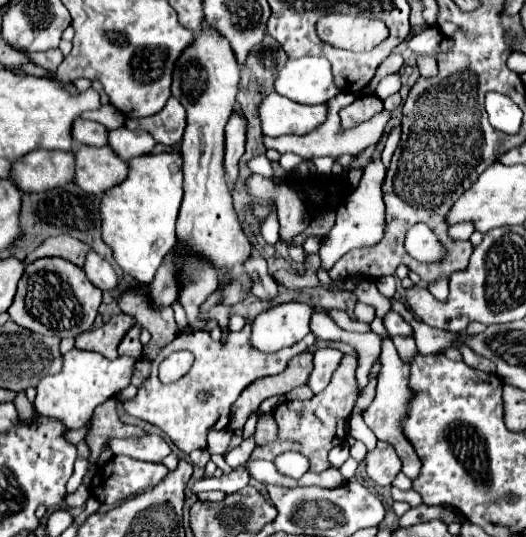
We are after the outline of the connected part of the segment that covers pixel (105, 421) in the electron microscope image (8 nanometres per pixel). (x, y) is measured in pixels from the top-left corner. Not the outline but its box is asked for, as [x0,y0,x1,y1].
[85,398,147,464]

